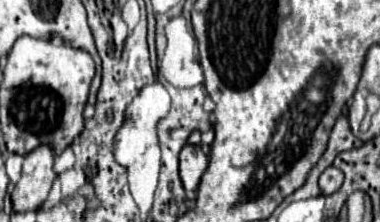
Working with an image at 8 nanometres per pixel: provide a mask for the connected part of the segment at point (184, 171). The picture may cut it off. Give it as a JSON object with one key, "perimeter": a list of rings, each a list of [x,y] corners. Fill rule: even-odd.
{"perimeter":[[[185,145],[181,149],[181,157],[179,157],[179,173],[181,173],[181,181],[183,187],[187,191],[197,191],[201,177],[205,173],[209,165],[207,155],[201,151],[201,147],[195,145]]]}

